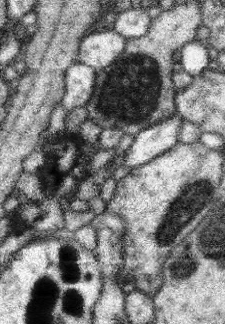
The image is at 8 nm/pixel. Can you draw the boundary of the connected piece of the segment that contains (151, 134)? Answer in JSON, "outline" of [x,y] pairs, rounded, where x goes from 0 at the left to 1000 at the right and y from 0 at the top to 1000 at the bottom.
{"outline":[[[778,352],[618,404],[596,420],[587,448],[556,466],[547,512],[582,525],[724,475],[724,466],[751,463],[791,438],[787,410],[804,373],[800,358]]]}

